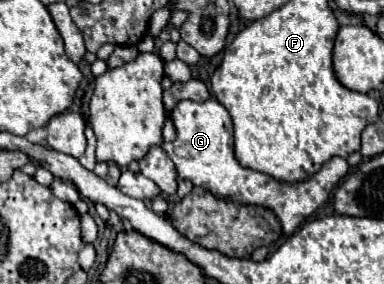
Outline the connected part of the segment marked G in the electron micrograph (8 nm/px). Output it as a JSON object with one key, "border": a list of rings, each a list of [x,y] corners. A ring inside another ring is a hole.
{"border":[[[208,98],[206,102],[180,100],[170,112],[172,122],[176,126],[176,140],[164,142],[162,150],[170,156],[176,166],[176,172],[182,180],[190,180],[194,186],[200,186],[212,192],[216,198],[232,200],[240,204],[256,204],[272,210],[278,222],[282,224],[282,232],[292,236],[296,228],[320,206],[328,200],[332,188],[346,176],[348,162],[344,158],[328,160],[320,172],[316,172],[310,180],[284,184],[276,182],[272,176],[240,166],[234,156],[234,124],[228,110],[216,100]]]}

